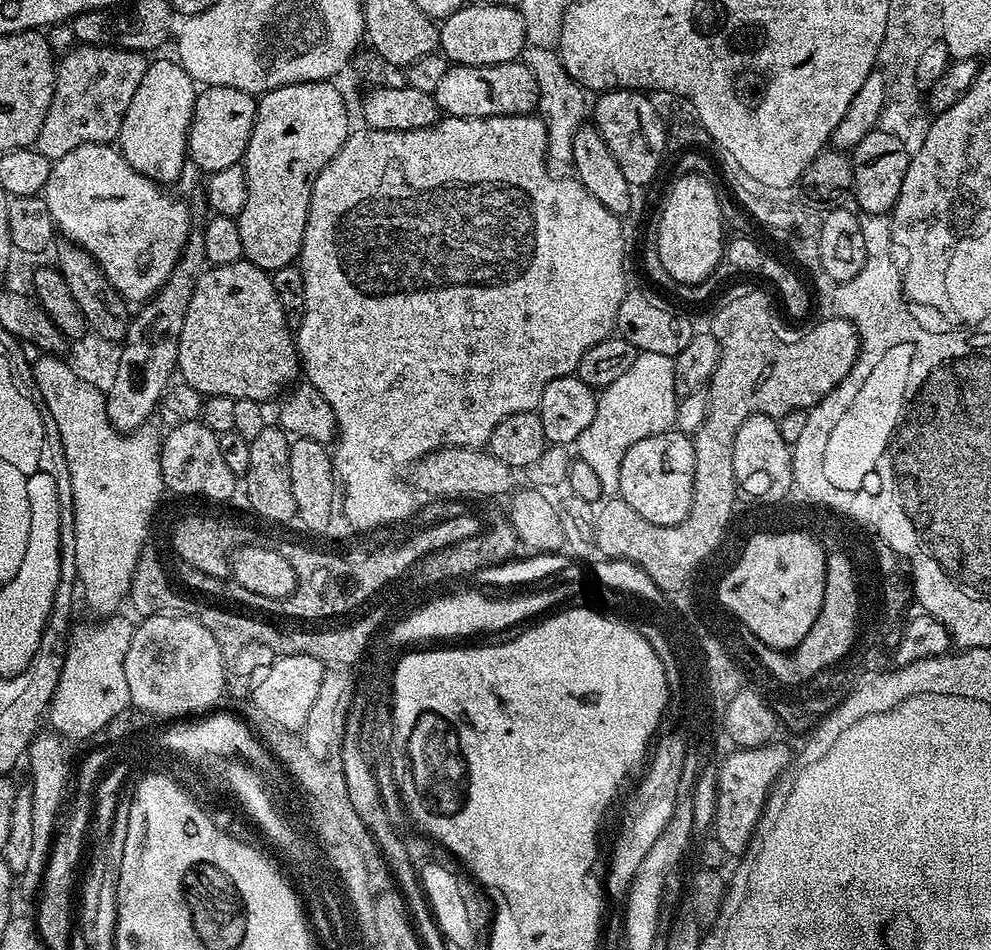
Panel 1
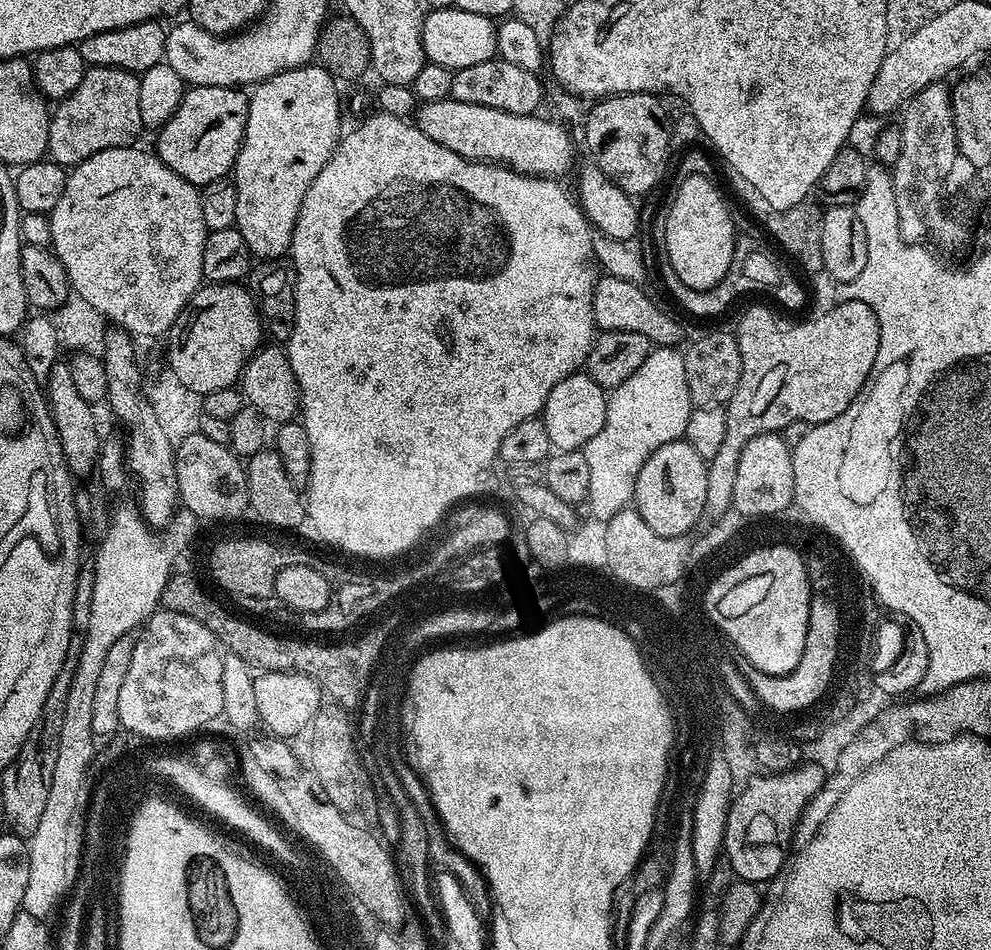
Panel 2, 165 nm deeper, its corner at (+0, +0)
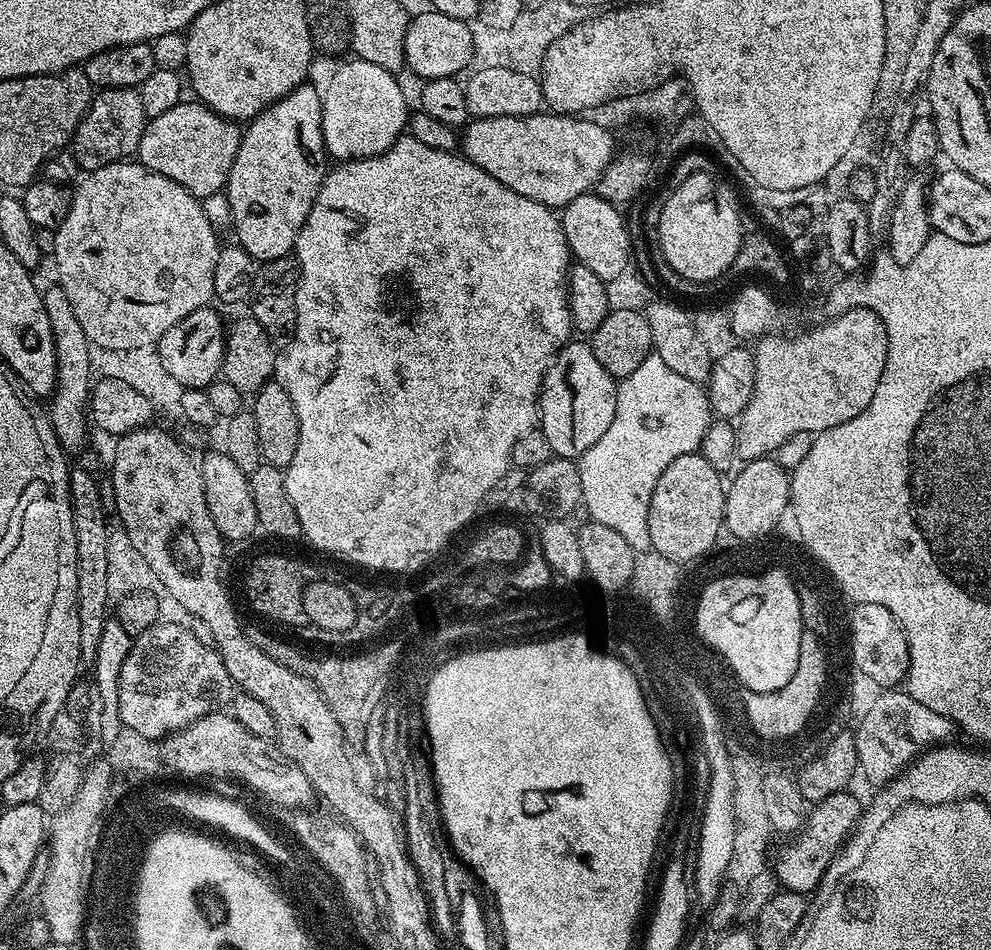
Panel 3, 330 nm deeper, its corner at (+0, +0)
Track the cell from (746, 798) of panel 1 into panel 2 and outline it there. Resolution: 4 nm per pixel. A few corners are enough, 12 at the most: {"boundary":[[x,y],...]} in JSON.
{"boundary":[[823,763],[758,775],[735,793],[723,855],[750,884],[785,871]]}

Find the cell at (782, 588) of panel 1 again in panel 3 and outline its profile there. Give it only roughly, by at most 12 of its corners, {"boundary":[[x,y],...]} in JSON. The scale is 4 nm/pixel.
{"boundary":[[782,574],[711,584],[702,636],[750,688],[790,682],[802,642]]}

